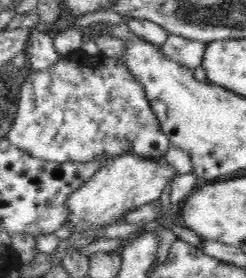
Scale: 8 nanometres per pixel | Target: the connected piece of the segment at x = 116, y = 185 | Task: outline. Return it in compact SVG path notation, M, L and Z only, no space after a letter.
M122 154L118 157L108 159L96 172L92 179L84 182L77 191L72 192L67 198L67 209L69 210L68 224L73 226L73 232L79 232L84 236L93 236L100 239L100 228L116 224L124 218L126 212L145 204L157 205L160 194L168 182L178 173L172 168L164 156L160 158L148 158L147 156L136 156L134 154Z

